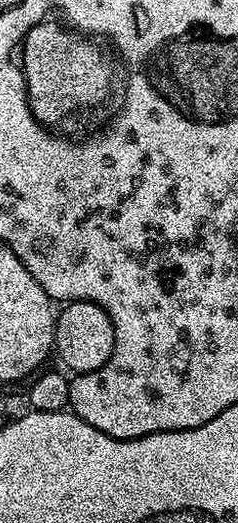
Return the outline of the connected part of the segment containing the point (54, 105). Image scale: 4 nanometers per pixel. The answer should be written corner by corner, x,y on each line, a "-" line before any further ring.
59,20
35,25
18,49
18,64
24,75
28,106
45,127
57,127
71,113
92,109
112,93
112,61
85,35

